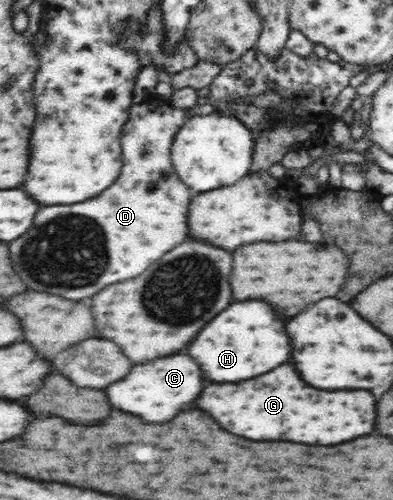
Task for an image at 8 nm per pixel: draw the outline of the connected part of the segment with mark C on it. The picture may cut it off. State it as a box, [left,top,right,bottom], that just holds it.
[104,355,204,423]

